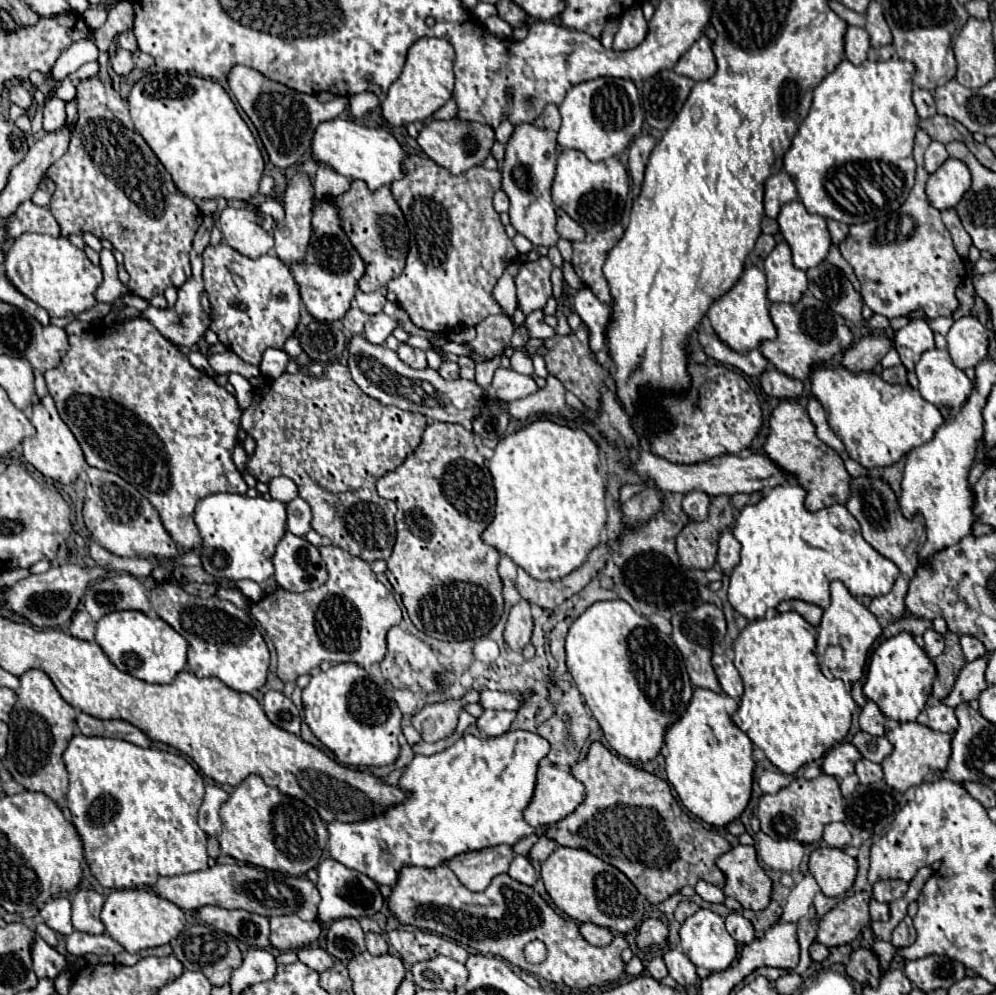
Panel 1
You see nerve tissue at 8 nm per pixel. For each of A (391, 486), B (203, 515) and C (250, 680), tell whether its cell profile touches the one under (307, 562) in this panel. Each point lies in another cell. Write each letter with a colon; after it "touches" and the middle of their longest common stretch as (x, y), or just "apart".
A: apart
B: touches (272, 554)
C: apart

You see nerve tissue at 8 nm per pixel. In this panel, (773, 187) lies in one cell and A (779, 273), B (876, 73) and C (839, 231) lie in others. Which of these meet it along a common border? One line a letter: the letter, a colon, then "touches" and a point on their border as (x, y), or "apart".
A: apart
B: touches (793, 183)
C: apart

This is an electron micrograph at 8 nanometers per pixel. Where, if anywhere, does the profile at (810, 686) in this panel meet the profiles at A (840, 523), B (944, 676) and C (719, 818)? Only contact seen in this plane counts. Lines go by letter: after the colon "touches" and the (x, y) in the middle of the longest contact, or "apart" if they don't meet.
A: touches (759, 618)
B: apart
C: touches (739, 727)

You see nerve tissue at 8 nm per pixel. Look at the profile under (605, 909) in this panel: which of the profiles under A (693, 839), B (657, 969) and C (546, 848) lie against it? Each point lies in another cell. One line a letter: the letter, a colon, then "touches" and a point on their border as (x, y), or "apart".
A: touches (611, 865)
B: apart
C: touches (550, 853)

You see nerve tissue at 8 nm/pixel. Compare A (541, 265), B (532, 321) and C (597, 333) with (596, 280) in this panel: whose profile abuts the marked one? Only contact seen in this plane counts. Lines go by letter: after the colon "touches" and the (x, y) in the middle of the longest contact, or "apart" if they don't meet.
A: apart
B: apart
C: touches (596, 295)

